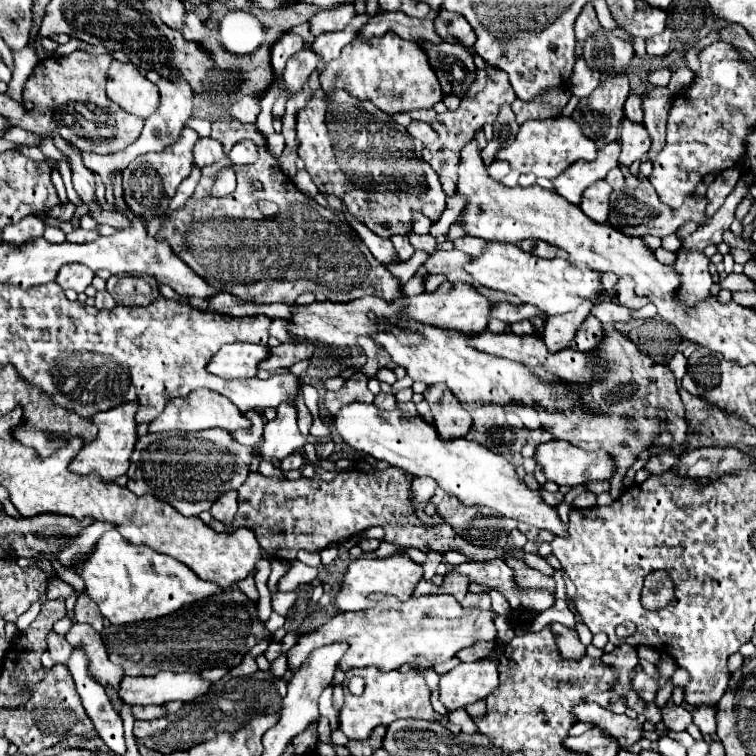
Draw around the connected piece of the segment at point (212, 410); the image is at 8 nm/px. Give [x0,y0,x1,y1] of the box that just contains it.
[149,389,251,433]

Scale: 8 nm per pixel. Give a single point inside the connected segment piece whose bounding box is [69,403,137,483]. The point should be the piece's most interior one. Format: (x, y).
(108, 456)

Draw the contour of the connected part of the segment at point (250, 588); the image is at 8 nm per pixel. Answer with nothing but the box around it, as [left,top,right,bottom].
[239,573,257,601]

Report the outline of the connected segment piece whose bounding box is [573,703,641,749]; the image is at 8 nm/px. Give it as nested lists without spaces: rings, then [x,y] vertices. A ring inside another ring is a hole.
[[[597,703],[577,705],[573,713],[577,721],[591,723],[603,735],[609,735],[615,741],[619,741],[623,749],[629,749],[637,739],[641,739],[641,725],[637,723],[637,719],[629,719],[627,715],[617,715],[613,711],[607,711]]]

